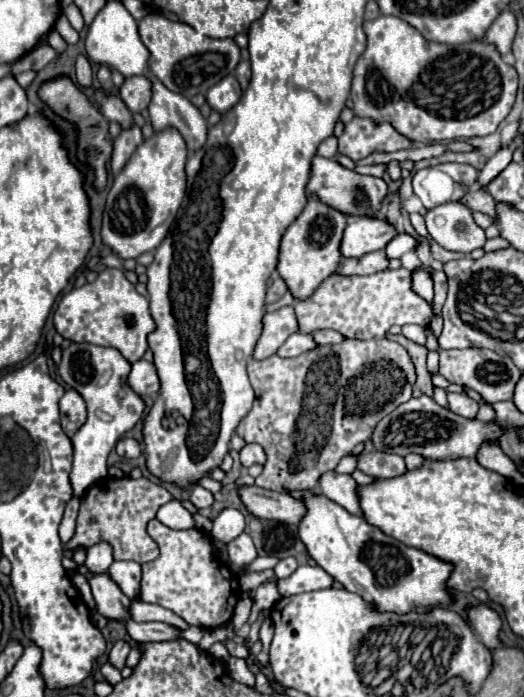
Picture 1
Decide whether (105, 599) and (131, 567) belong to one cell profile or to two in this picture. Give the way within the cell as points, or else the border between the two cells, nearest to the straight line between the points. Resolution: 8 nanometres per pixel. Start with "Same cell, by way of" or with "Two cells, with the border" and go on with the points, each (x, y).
Two cells, with the border (108, 573), (113, 583), (116, 583), (117, 587), (131, 601)

